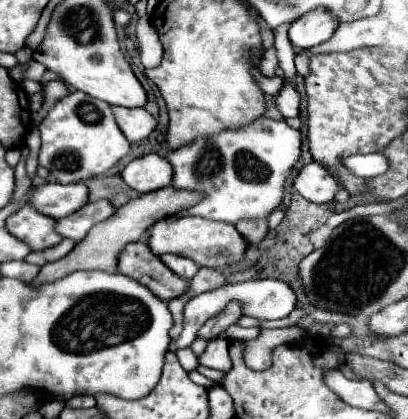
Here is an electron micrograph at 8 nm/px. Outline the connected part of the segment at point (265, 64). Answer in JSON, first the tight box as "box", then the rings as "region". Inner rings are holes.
{"box":[259,48,277,76],"region":[[[269,48],[267,52],[263,52],[263,60],[259,64],[261,72],[265,76],[273,76],[275,74],[275,66],[277,66],[277,58],[275,58],[275,48]]]}

